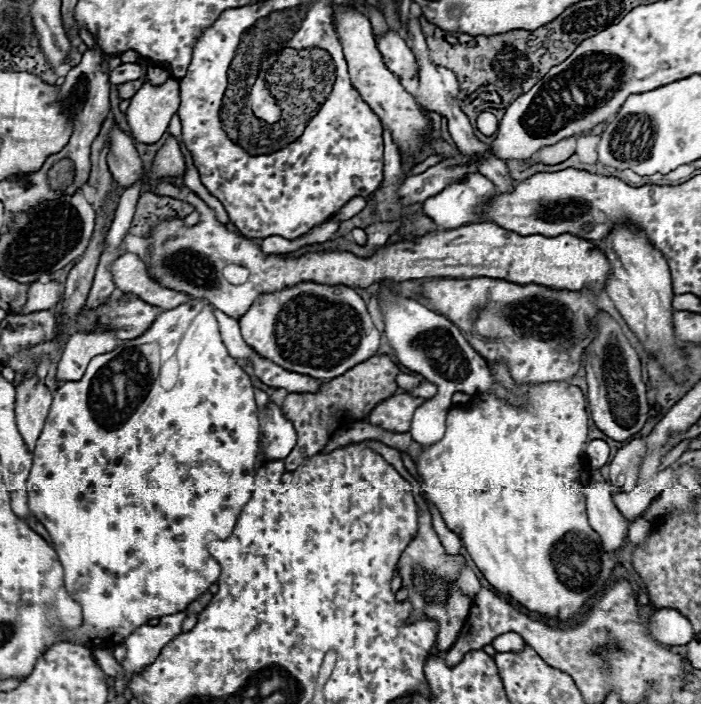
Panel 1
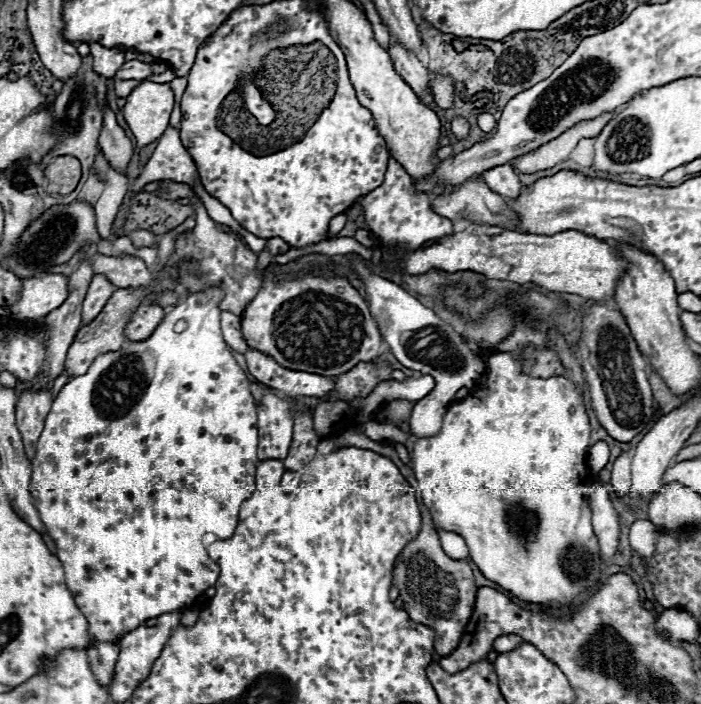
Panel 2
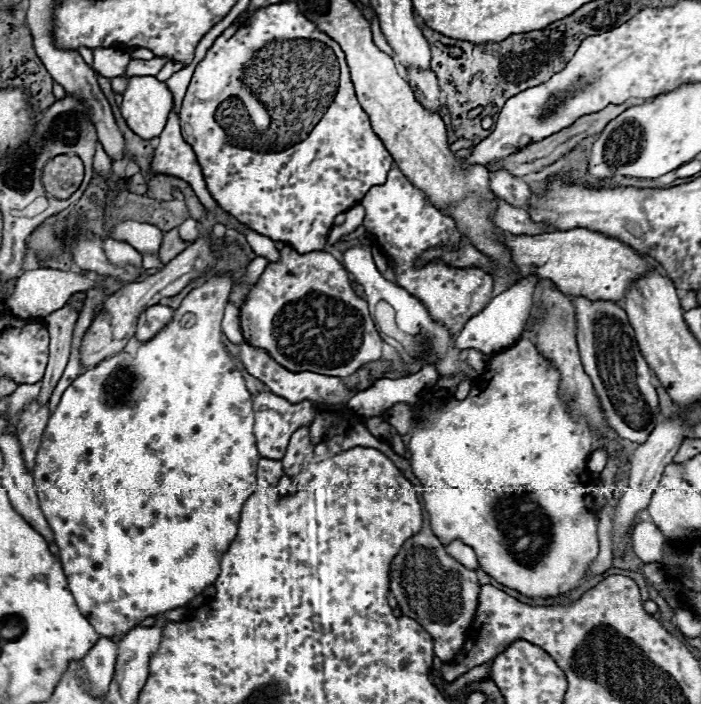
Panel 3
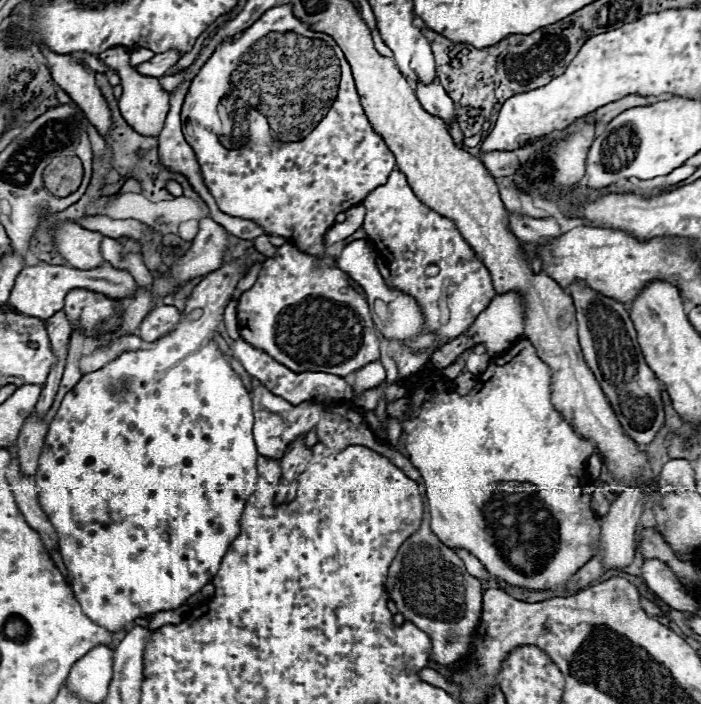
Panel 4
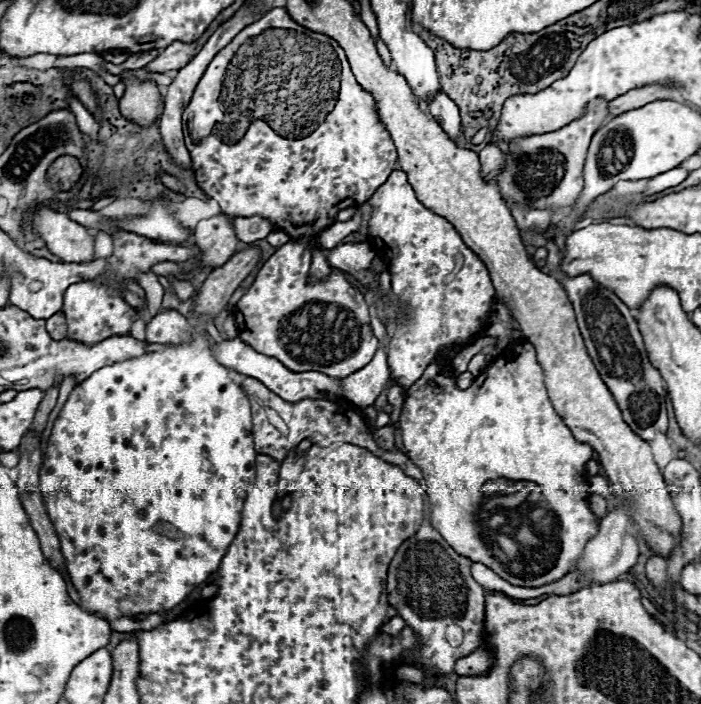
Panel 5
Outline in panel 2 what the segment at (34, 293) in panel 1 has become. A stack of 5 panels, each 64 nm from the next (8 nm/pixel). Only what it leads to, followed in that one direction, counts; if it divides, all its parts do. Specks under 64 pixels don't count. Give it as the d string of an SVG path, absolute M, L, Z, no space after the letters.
M46 274L42 278L22 280L22 296L16 306L10 306L14 318L42 318L58 308L68 296L68 276Z

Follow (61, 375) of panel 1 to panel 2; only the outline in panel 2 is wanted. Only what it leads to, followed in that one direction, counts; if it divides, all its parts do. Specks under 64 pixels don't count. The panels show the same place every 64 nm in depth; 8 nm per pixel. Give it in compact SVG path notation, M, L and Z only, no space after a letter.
M118 288L112 298L106 302L106 306L102 308L102 312L84 328L80 328L74 336L74 342L70 344L70 350L66 354L66 362L64 362L64 372L70 374L70 376L82 376L86 374L88 366L92 364L92 360L100 354L106 354L106 352L114 352L114 350L120 350L120 346L126 342L124 338L124 328L126 328L126 322L132 314L132 310L138 306L138 304L144 304L144 302L152 302L152 296L146 294L144 290L132 290L132 288Z

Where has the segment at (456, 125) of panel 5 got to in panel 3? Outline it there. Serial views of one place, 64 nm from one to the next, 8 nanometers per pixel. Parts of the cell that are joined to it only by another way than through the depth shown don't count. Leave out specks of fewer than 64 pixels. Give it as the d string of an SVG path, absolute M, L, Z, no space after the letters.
M408 68L406 78L416 94L416 98L430 110L438 112L442 106L446 106L440 98L440 88L436 84L436 74L430 70L420 70L420 68Z

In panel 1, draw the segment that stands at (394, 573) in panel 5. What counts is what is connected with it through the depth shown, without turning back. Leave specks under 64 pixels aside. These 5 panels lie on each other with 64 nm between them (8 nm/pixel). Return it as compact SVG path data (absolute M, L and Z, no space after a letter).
M368 442L370 448L374 448L378 454L384 456L384 460L388 464L392 464L398 474L412 486L412 494L418 502L418 534L414 536L414 540L406 546L406 550L402 552L400 560L398 560L398 572L402 576L402 582L404 586L408 588L408 600L414 604L414 610L420 614L420 616L432 616L438 620L440 624L440 630L438 630L438 638L436 638L436 646L440 652L446 652L458 638L466 618L468 618L468 612L470 612L470 606L472 606L472 598L464 596L456 584L454 584L454 578L458 574L458 570L462 568L464 564L464 558L454 558L450 554L444 552L434 528L432 528L432 522L430 522L430 512L426 508L426 502L420 498L420 486L416 484L416 480L406 472L404 464L402 464L402 458L400 458L400 452L382 444L382 442Z

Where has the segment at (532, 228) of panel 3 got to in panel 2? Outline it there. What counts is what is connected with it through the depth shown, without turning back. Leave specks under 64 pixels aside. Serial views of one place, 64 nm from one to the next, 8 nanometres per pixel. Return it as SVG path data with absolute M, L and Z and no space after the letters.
M476 176L466 180L464 184L454 188L452 192L446 192L446 194L432 198L430 208L438 216L448 218L452 224L460 222L460 220L470 220L470 222L476 222L476 224L492 224L492 226L500 226L500 228L506 228L506 230L516 228L516 220L514 220L516 214L506 206L504 198L500 194L496 194L494 190L490 190L488 184L482 178L476 178Z

